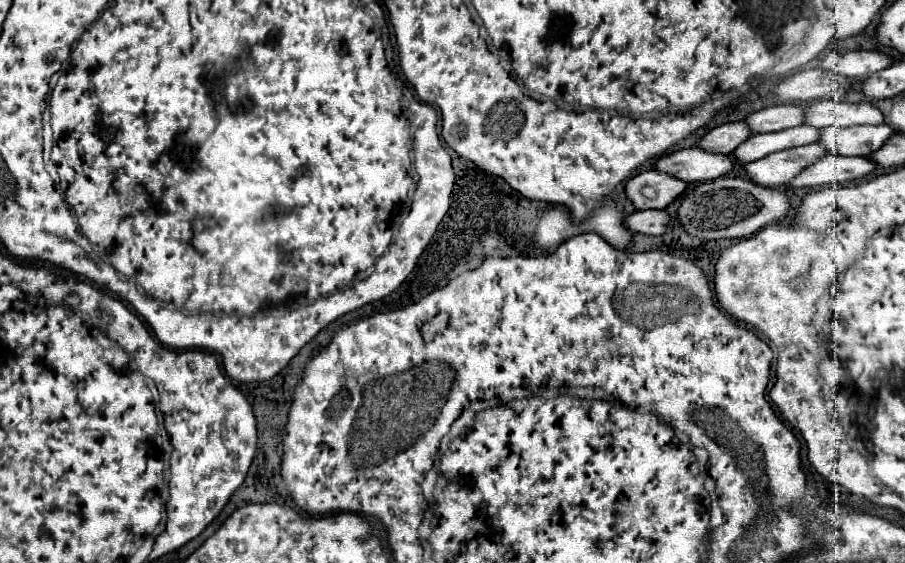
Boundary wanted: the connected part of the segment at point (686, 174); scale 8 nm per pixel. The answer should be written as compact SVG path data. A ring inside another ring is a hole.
M700 148L678 150L662 156L654 162L652 170L674 174L678 180L686 182L706 182L728 174L734 168L734 156L720 156Z

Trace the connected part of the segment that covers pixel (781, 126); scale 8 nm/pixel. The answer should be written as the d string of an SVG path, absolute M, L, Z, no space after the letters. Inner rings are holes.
M780 104L752 112L746 116L744 122L750 124L750 132L778 132L804 124L804 112L802 106Z

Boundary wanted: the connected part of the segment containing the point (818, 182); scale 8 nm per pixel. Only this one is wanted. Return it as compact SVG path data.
M826 154L822 160L816 160L810 164L810 168L804 168L790 184L794 188L814 188L814 186L830 186L830 184L844 184L850 180L858 180L866 174L870 174L876 168L874 162L866 158L846 158L836 154Z

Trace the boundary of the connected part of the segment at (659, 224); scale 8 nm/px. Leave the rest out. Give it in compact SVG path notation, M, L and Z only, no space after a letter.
M638 210L624 220L624 226L640 234L664 234L672 228L672 222L664 210Z

